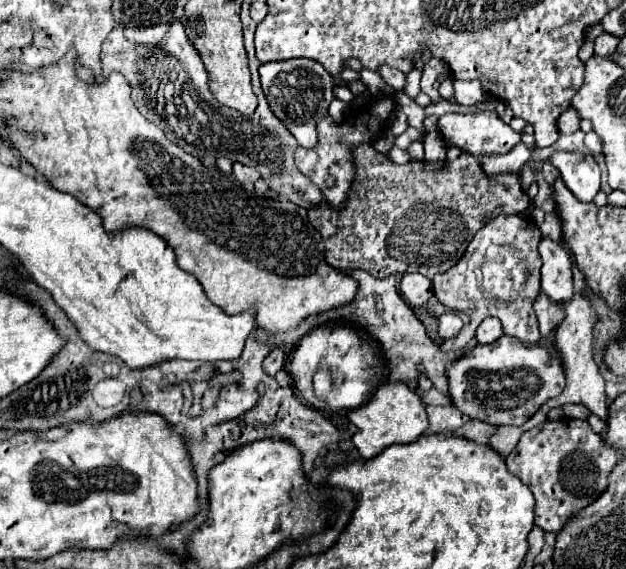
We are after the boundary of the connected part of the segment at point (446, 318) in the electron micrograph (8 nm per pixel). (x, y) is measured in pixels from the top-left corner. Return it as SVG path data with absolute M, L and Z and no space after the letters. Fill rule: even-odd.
M443 313L439 317L439 335L441 335L441 339L455 337L461 331L461 327L463 327L463 321L455 313Z

